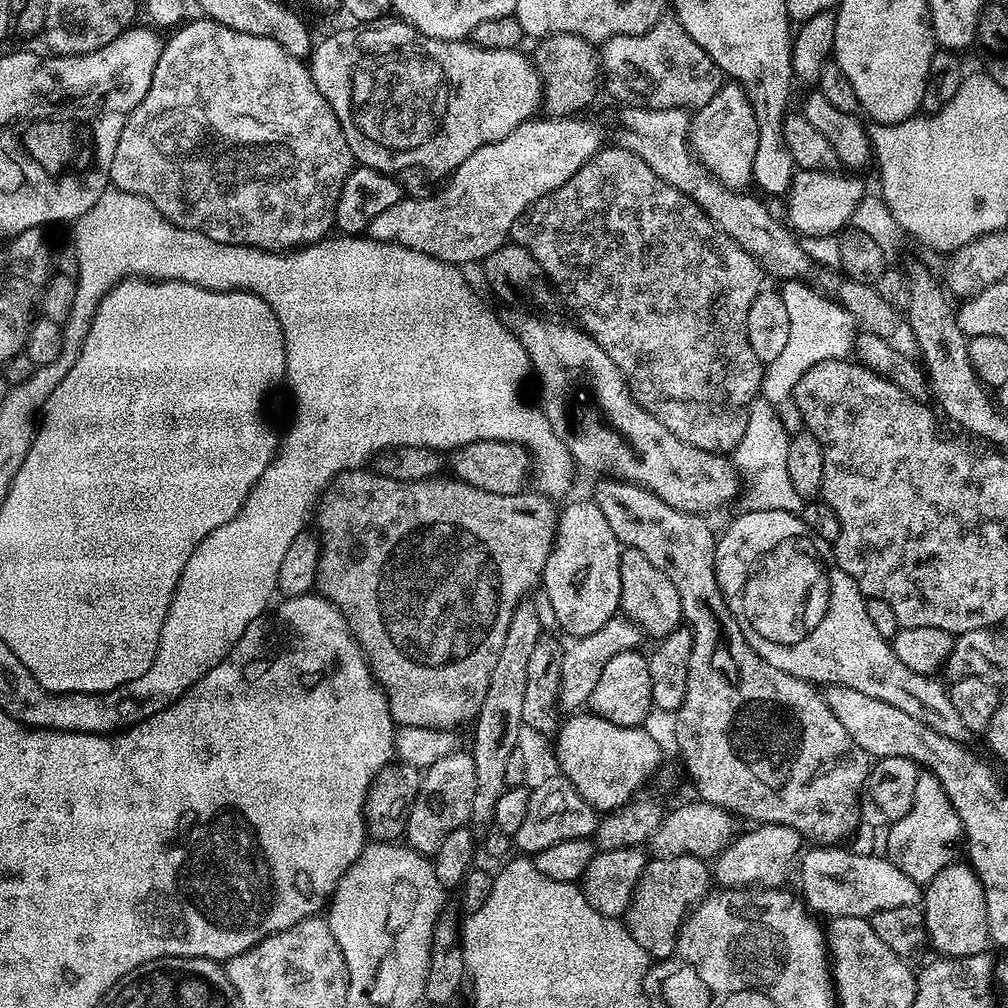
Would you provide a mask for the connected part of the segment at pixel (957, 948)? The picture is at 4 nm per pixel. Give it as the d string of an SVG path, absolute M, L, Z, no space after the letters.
M953 862L938 870L936 877L923 889L922 907L929 945L937 948L941 957L973 956L989 947L986 894L971 864Z

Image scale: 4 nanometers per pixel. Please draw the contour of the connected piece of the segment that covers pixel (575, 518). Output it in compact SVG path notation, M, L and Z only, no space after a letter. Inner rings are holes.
M591 499L576 500L559 513L556 539L544 567L542 589L552 603L552 612L560 624L579 638L602 630L620 607L620 539L610 530L606 514Z

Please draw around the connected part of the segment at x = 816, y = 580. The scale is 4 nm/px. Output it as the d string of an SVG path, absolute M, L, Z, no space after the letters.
M762 509L760 511L744 510L741 513L737 520L733 519L727 528L719 534L716 541L716 577L718 578L718 586L728 601L728 609L734 614L734 618L738 622L738 626L742 630L742 634L749 646L766 662L770 662L770 666L774 666L794 678L807 680L809 684L817 686L831 686L834 684L850 686L861 694L870 694L870 698L878 698L878 702L890 702L890 706L898 706L898 710L902 710L905 714L911 714L913 718L926 722L926 726L938 730L938 734L946 734L946 738L963 741L966 733L962 726L962 718L958 718L958 710L954 710L954 702L950 702L948 688L945 685L940 685L939 679L918 674L914 670L910 670L910 666L898 662L898 654L894 654L891 643L885 636L878 634L878 629L875 628L874 622L870 622L870 614L866 614L866 597L860 593L860 588L854 582L854 578L850 578L850 574L846 574L846 570L842 570L838 566L833 545L812 532L795 512Z

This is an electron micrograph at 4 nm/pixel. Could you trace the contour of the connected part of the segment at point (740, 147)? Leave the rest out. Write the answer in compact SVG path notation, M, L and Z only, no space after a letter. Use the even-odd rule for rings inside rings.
M725 83L718 94L691 117L691 121L690 143L696 155L728 188L747 189L752 184L754 150L758 150L758 122L739 84Z

